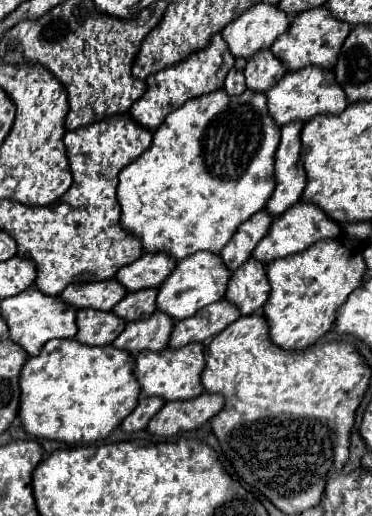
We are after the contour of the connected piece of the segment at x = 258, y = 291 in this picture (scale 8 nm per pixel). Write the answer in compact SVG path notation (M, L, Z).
M247 259L237 271L233 271L227 285L227 299L239 305L241 315L257 313L269 297L269 281L265 279L265 267L255 259Z

